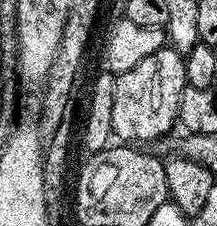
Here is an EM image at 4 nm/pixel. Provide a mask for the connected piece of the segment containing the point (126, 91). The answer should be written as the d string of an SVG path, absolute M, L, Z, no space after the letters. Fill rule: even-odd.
M164 44L153 56L145 56L145 60L129 68L129 72L118 75L113 92L112 135L123 144L147 144L154 138L163 138L179 122L179 105L181 92L187 87L187 63L184 55L174 46Z

